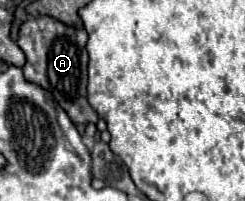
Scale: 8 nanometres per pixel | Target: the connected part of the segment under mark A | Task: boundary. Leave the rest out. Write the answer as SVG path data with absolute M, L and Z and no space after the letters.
M50 16L28 18L22 24L18 38L18 46L26 54L24 78L44 88L54 98L54 102L70 116L74 124L98 122L96 110L86 100L86 84L88 84L86 42L88 42L88 34L82 28L66 26L64 22Z

